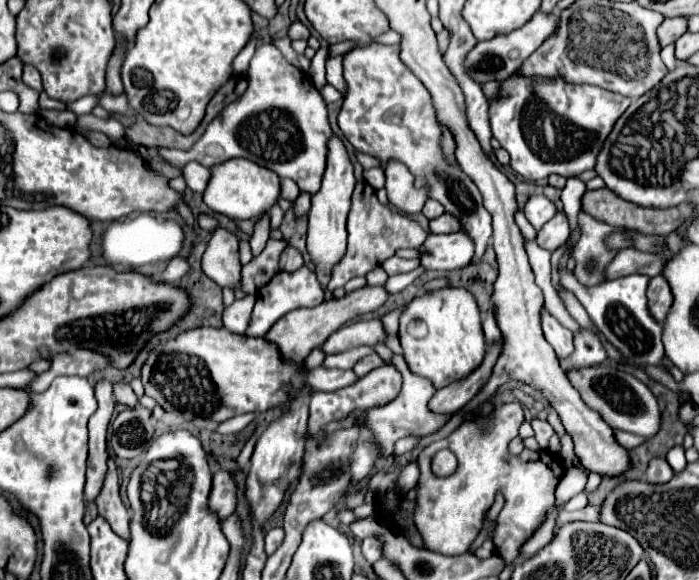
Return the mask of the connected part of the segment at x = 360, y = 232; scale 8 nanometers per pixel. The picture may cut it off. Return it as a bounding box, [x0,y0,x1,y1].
[328,182,428,292]

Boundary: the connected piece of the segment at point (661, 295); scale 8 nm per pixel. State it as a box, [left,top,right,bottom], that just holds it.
[646,276,672,322]

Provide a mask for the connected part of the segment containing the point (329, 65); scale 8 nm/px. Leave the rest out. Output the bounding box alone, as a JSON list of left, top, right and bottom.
[326,56,344,92]

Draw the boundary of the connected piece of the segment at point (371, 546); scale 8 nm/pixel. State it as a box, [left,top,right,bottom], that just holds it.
[362,538,382,564]

